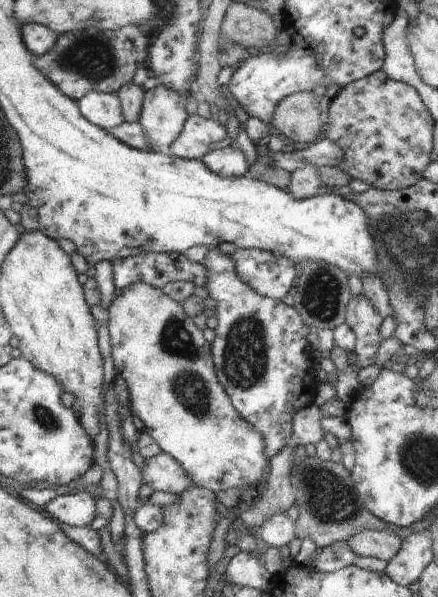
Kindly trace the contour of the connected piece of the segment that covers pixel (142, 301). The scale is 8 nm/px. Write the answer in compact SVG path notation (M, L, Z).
M136 282L126 286L122 290L121 295L114 297L109 306L109 318L111 356L114 360L114 368L117 370L117 375L121 376L125 380L125 384L127 384L129 391L127 405L143 421L143 424L145 424L144 432L154 438L154 441L159 445L163 453L171 455L179 462L182 469L185 469L185 472L193 479L196 486L208 488L214 493L219 492L219 490L229 490L229 488L235 488L238 492L241 492L244 486L251 485L253 485L253 488L256 488L256 482L266 472L271 460L264 453L265 445L263 437L246 420L241 418L241 415L231 404L229 395L223 390L217 378L212 359L211 343L205 340L202 330L193 323L193 319L184 311L184 308L177 301L165 295L161 289L152 287L150 284L144 282Z

